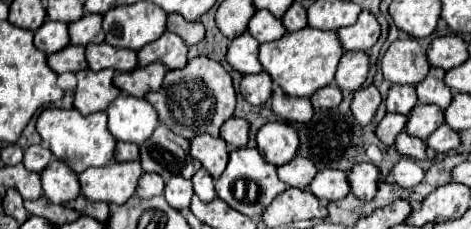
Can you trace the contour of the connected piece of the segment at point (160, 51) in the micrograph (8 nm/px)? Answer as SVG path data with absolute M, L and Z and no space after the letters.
M165 32L157 42L143 46L137 52L137 58L139 58L139 66L161 62L169 70L175 70L187 64L187 46L177 34Z

